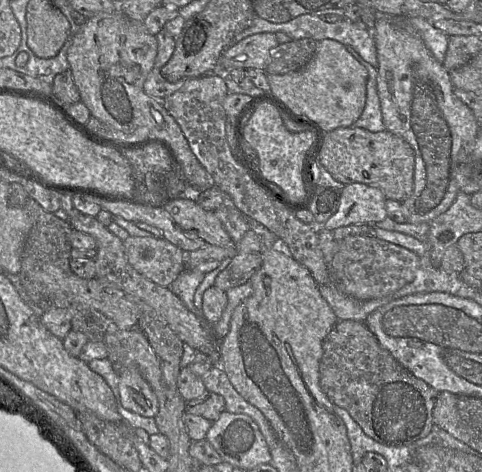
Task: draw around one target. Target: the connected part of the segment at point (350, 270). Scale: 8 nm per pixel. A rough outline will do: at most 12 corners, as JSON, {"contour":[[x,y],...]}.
{"contour":[[351,236],[332,266],[347,295],[370,300],[411,283],[420,257]]}

